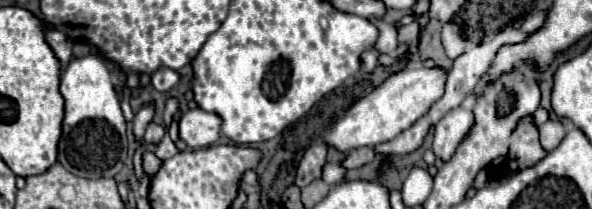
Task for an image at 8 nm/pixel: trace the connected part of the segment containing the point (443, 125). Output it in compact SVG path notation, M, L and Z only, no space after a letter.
M466 105L448 111L434 127L432 151L436 153L436 157L448 161L470 127L472 127L472 111Z

